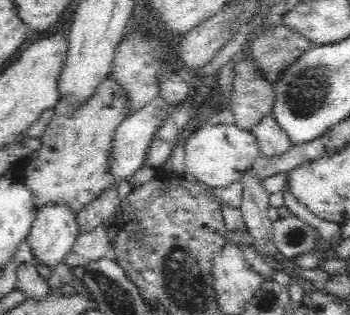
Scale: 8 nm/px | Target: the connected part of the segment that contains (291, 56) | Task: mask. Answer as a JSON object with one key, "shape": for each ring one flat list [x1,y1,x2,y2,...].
{"shape":[[281,24,264,31,264,34,259,35,249,45,249,56,255,62,257,70,269,84,275,85,282,71,315,44]]}

